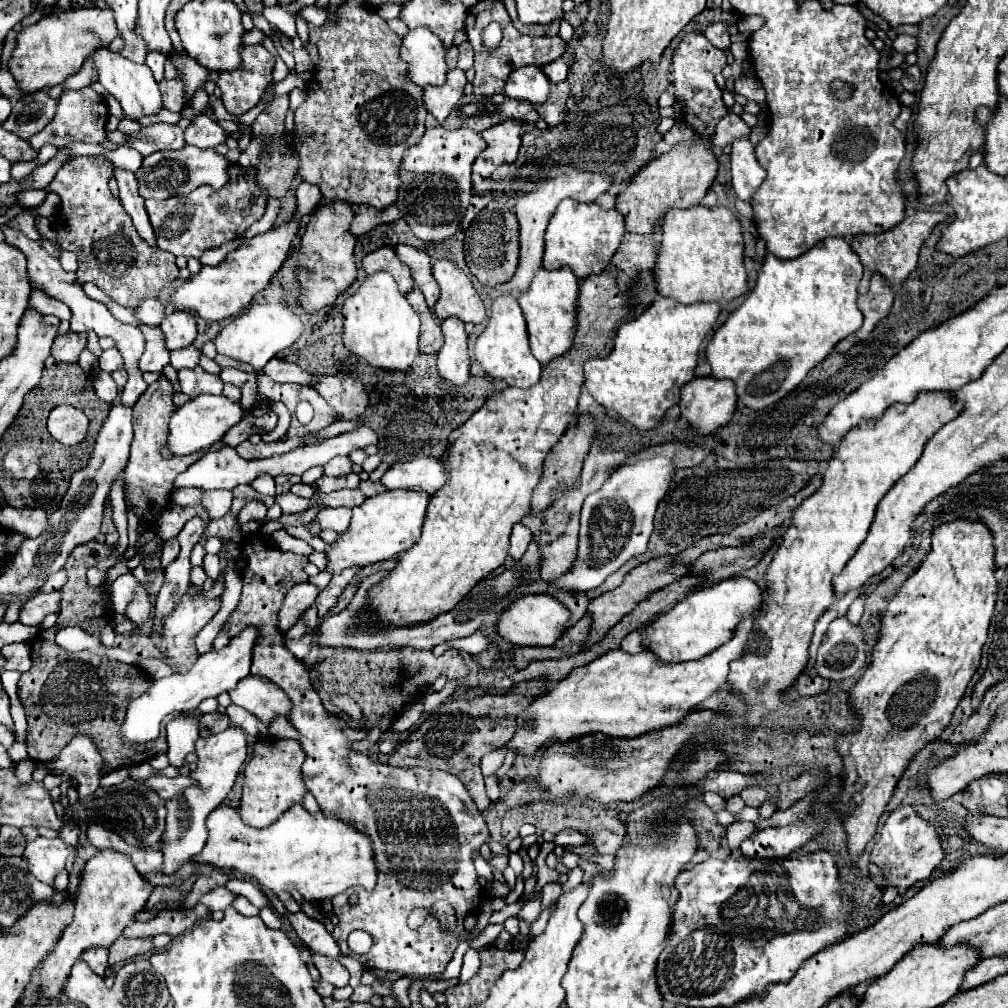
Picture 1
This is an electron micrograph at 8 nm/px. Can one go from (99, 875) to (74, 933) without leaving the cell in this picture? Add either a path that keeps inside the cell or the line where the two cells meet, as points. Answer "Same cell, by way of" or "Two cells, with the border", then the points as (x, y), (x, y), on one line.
Same cell, by way of (96, 896)

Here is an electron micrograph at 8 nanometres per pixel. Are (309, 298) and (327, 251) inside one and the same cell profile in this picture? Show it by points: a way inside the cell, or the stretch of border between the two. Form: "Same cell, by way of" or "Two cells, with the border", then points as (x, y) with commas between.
Same cell, by way of (319, 275)

